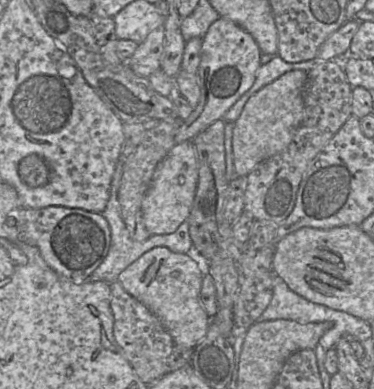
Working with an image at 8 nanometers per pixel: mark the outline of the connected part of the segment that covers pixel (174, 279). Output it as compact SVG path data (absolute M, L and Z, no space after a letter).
M154 247L151 250L144 253L141 257L139 257L136 261L131 263L128 267L126 267L118 276L117 281L122 285L122 287L135 299L143 303L147 306L160 320L161 324L165 328L165 330L171 335L173 340L180 346L185 348L194 348L206 335L209 325L211 323L212 318L210 318L200 301L200 290L202 284L203 275L207 273L206 271L202 271L198 263L191 258L188 254L184 253L174 253L170 251L167 247Z

